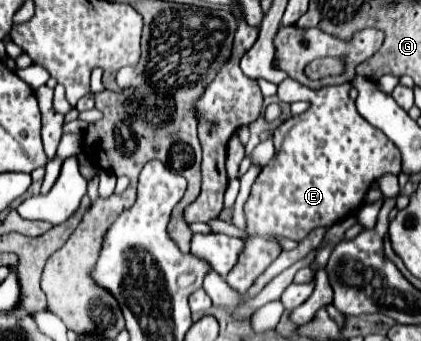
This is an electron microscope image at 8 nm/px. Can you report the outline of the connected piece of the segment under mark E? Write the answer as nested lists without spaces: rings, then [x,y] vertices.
[[[287,77],[279,89],[279,99],[305,99],[310,106],[303,115],[291,117],[281,123],[273,135],[275,141],[275,155],[257,175],[251,195],[245,203],[245,217],[247,217],[247,235],[251,239],[245,241],[245,251],[239,257],[239,263],[226,277],[227,283],[244,295],[255,280],[279,257],[281,247],[269,239],[269,235],[281,235],[289,239],[303,239],[315,227],[329,227],[339,219],[347,217],[353,209],[361,207],[363,195],[373,185],[373,181],[381,179],[387,173],[401,173],[401,153],[393,141],[389,141],[379,129],[369,125],[363,117],[359,117],[353,99],[349,97],[349,83],[329,85],[317,90],[309,89],[301,83]]]

